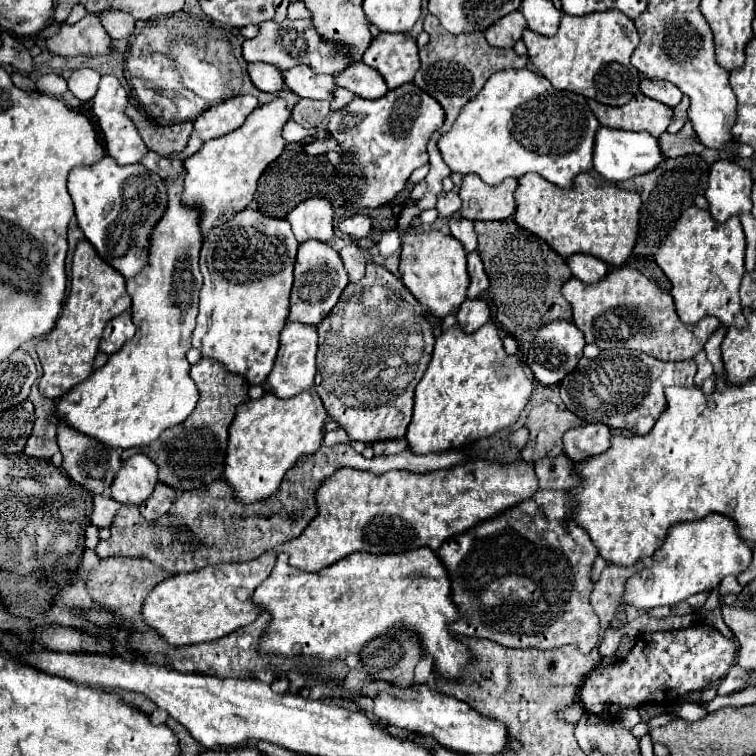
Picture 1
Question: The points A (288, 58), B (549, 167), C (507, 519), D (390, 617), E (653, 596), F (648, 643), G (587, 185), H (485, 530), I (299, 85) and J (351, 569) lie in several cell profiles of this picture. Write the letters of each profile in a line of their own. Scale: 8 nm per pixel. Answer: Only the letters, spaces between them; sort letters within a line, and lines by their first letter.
A
B
C H
D J
E
F
G
I

